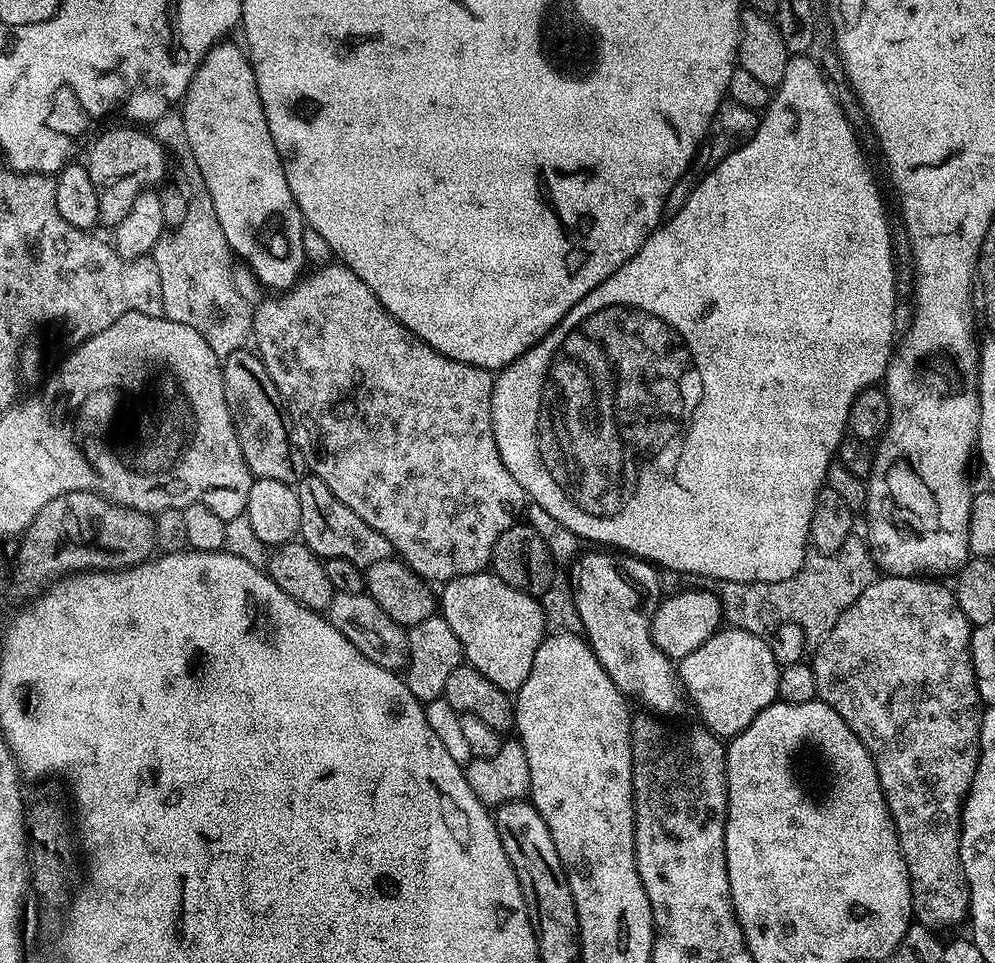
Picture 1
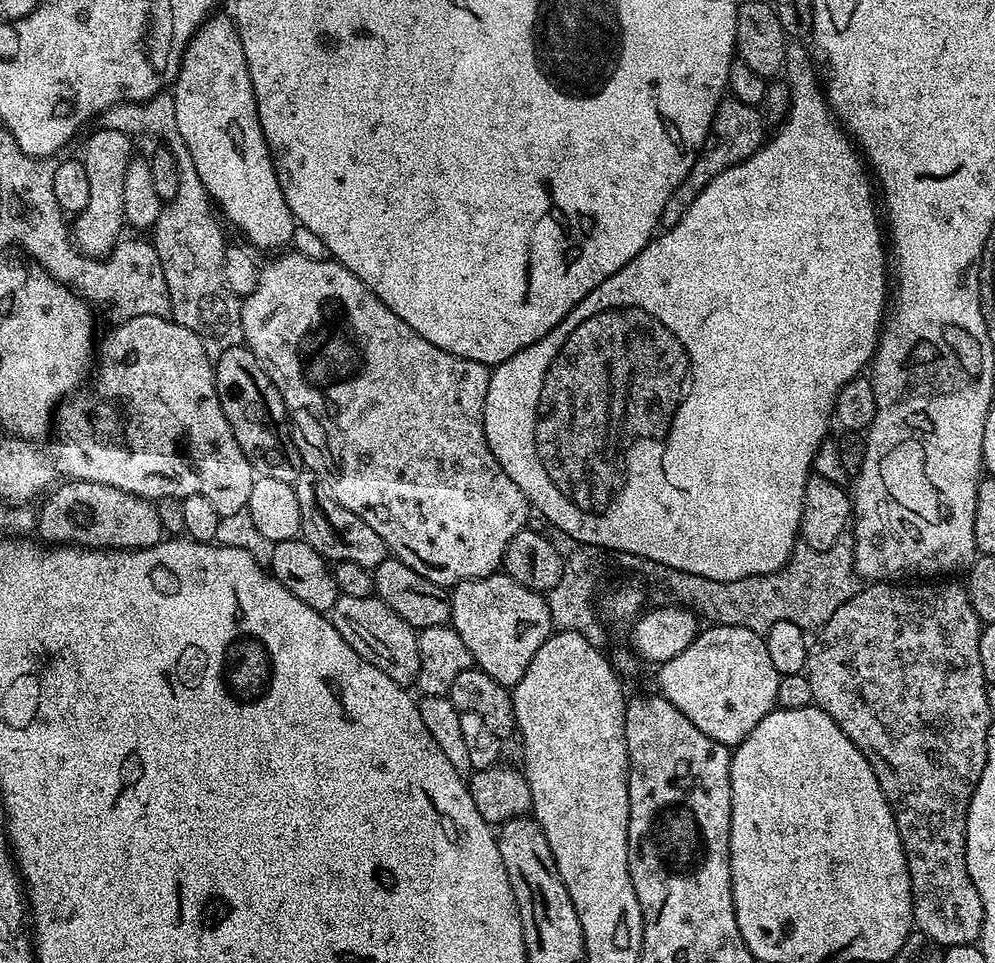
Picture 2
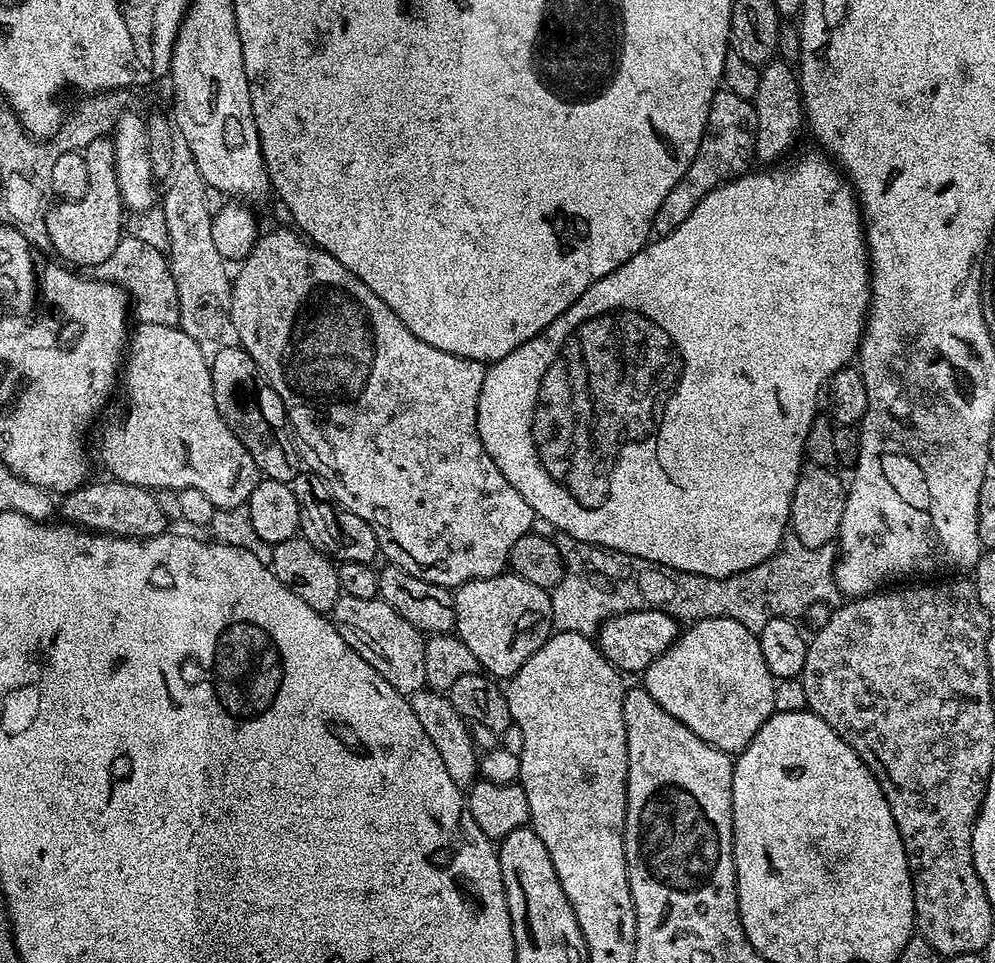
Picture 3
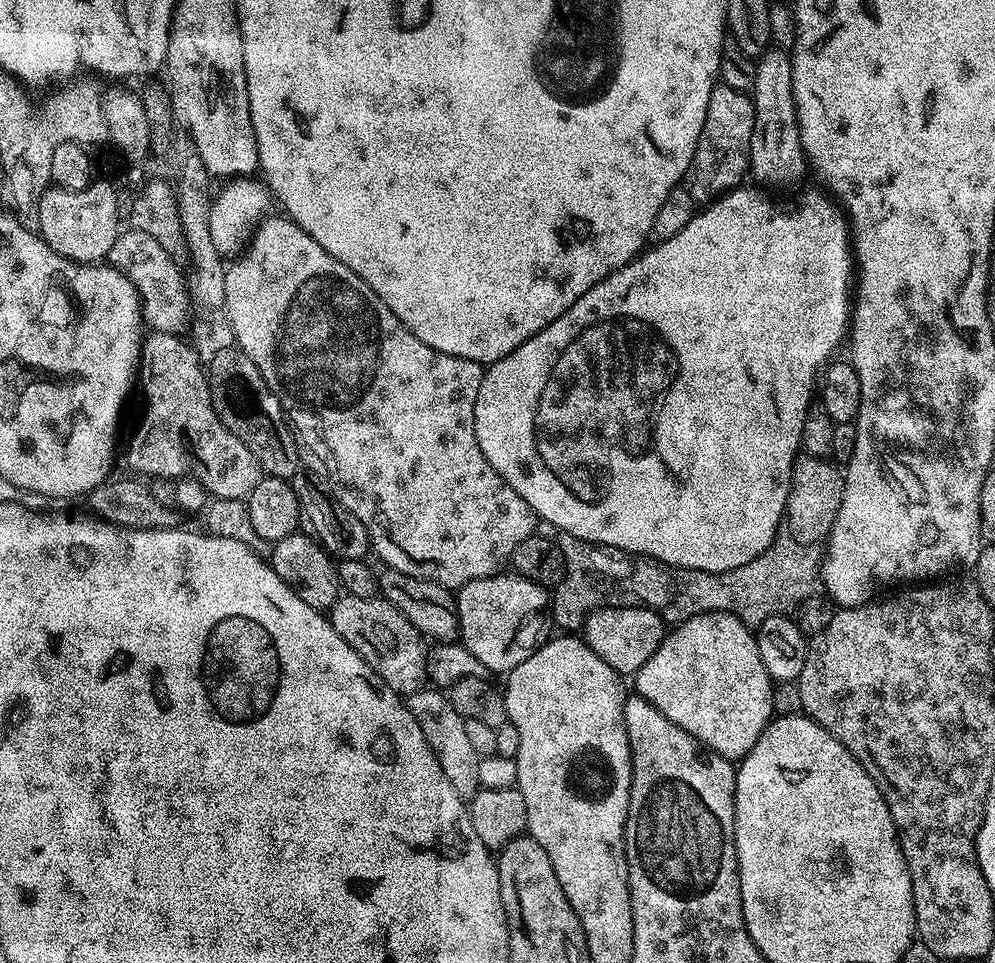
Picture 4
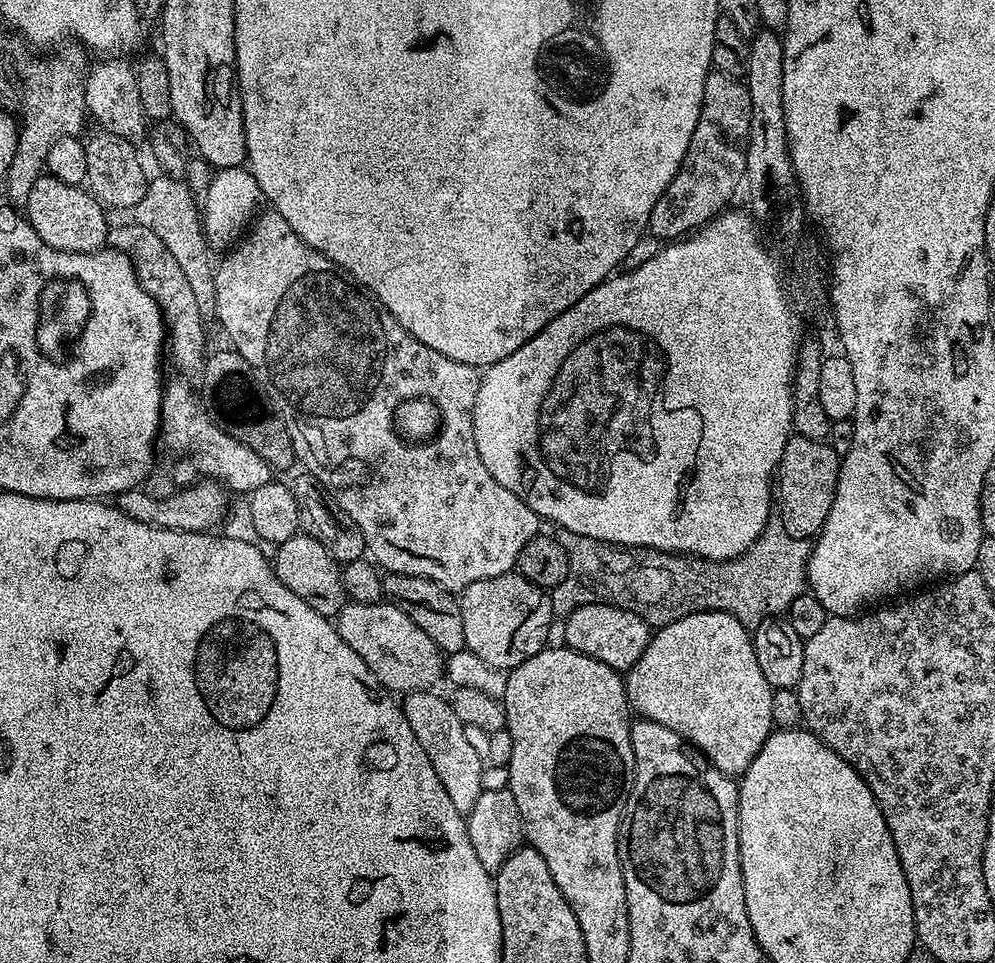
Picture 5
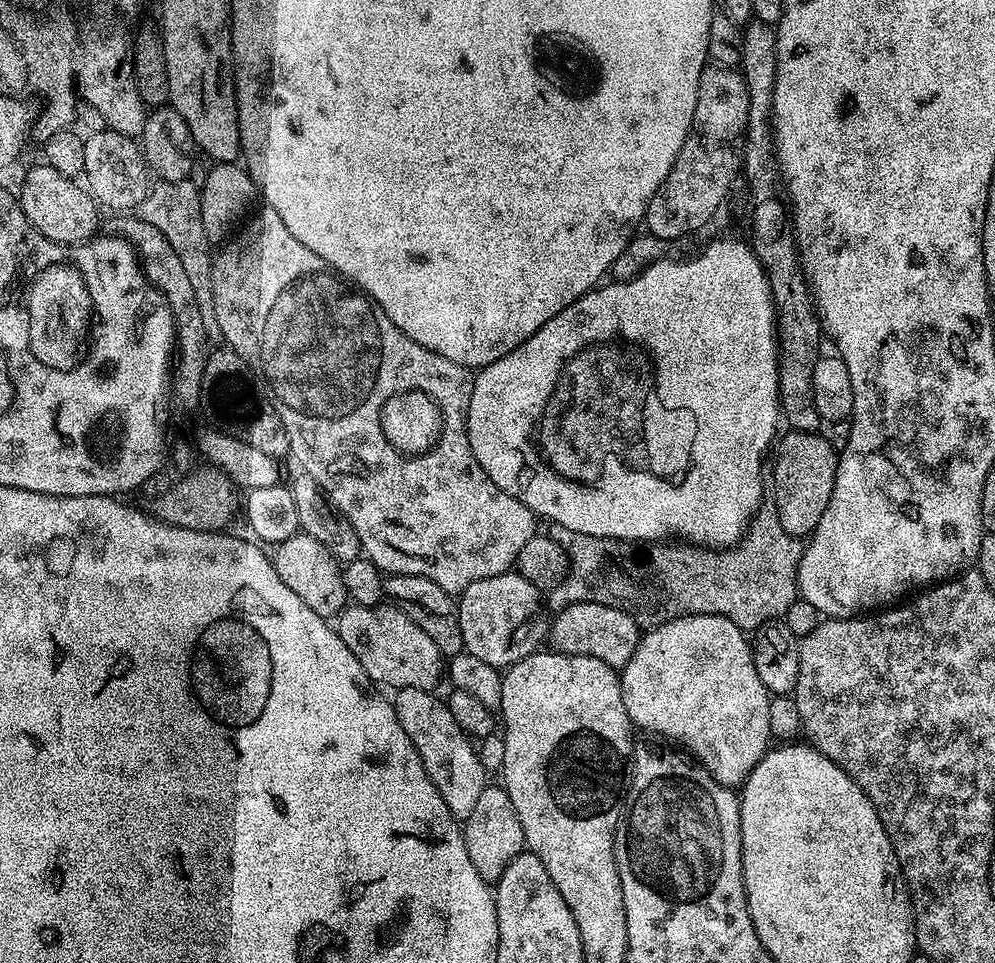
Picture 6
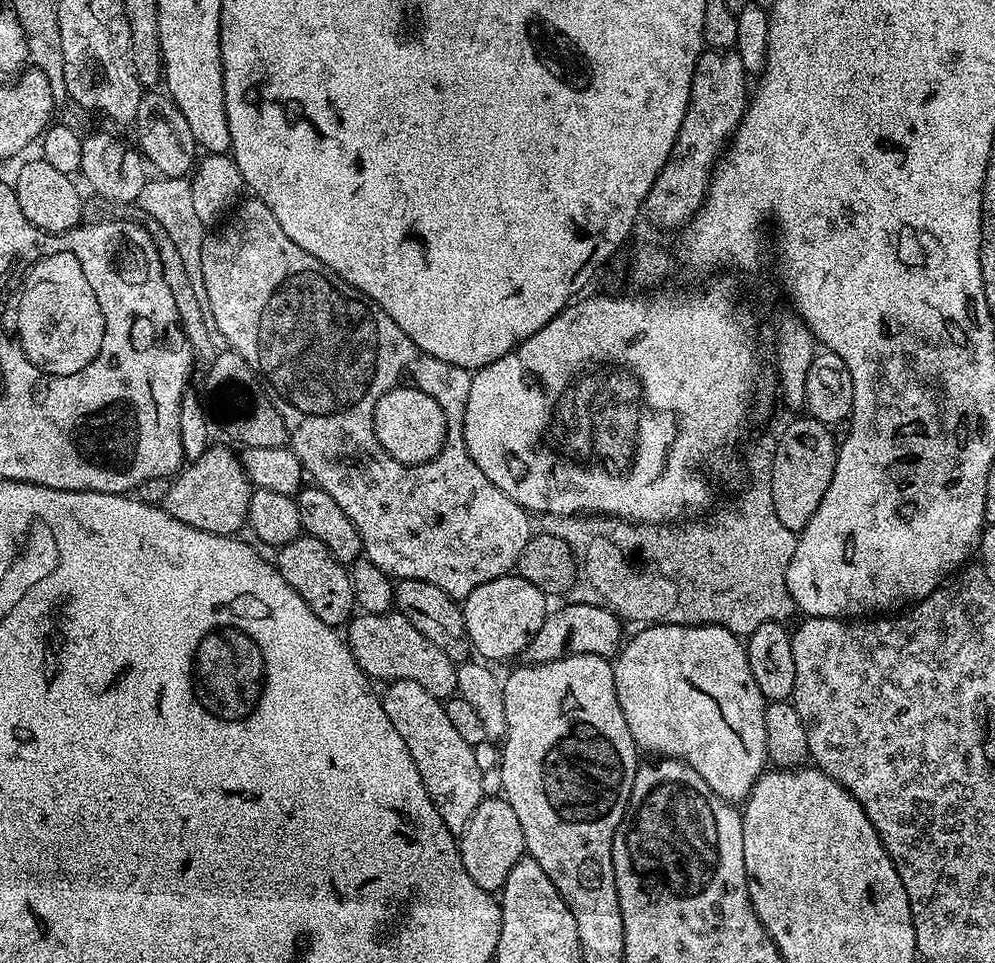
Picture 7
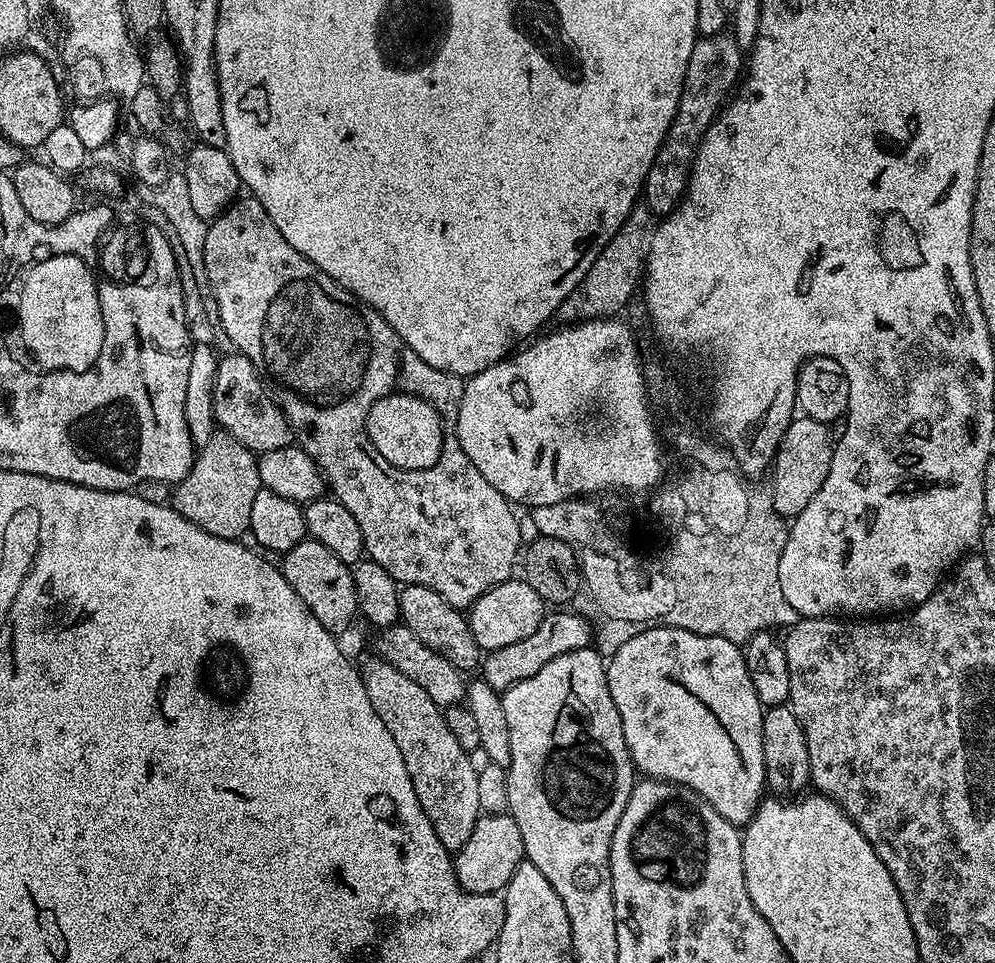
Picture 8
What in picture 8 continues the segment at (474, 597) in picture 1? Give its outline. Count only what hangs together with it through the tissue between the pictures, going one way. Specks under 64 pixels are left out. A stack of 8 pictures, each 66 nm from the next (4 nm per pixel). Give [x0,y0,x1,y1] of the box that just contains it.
[467,578,546,653]

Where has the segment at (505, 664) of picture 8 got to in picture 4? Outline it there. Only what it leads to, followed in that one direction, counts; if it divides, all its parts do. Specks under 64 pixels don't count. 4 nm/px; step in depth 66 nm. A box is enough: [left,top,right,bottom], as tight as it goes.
[582,608,666,678]

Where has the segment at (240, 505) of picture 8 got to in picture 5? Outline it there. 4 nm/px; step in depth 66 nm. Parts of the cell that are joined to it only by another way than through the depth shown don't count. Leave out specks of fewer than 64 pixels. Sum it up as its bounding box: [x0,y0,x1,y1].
[115,478,230,532]

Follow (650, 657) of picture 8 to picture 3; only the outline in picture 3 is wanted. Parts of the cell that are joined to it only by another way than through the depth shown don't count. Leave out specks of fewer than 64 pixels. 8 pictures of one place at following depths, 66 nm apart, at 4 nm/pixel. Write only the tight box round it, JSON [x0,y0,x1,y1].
[642,616,777,754]

